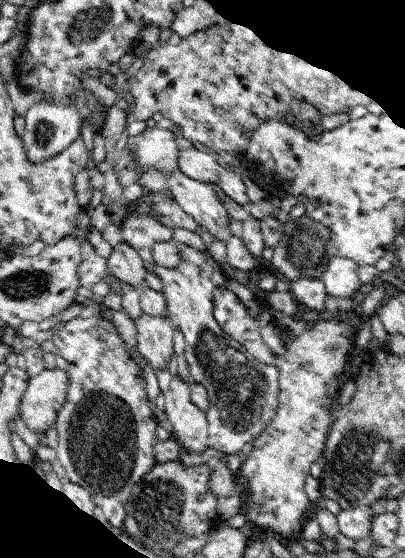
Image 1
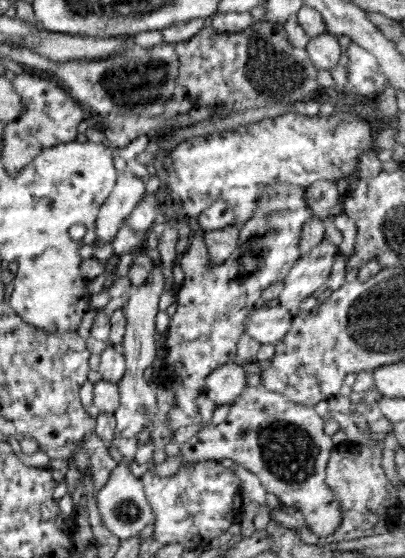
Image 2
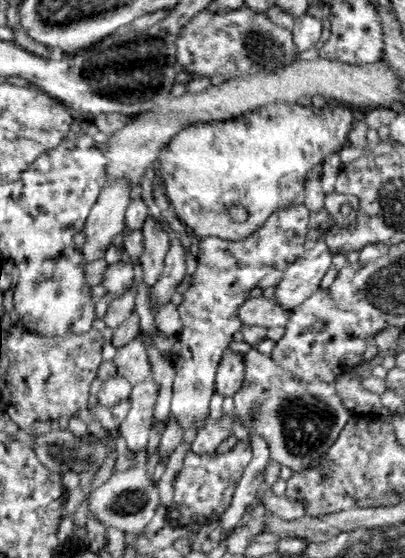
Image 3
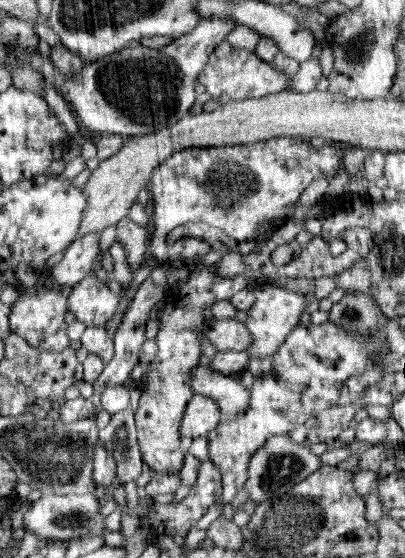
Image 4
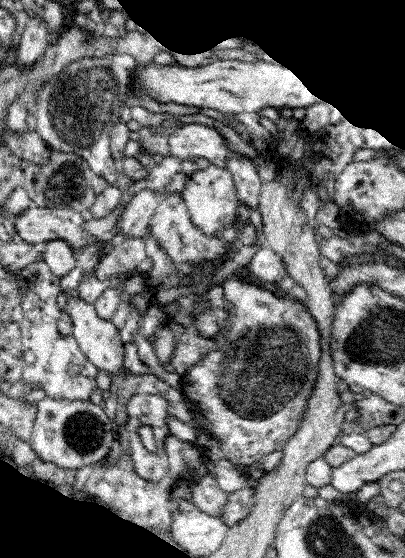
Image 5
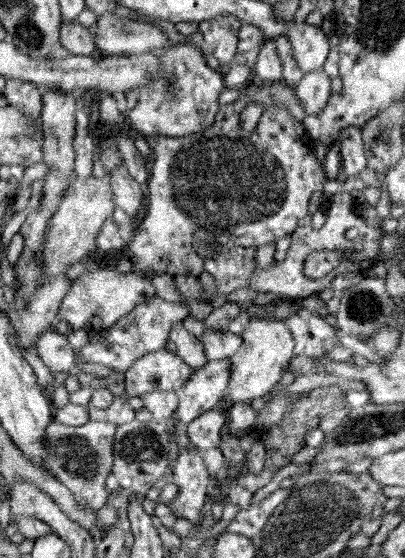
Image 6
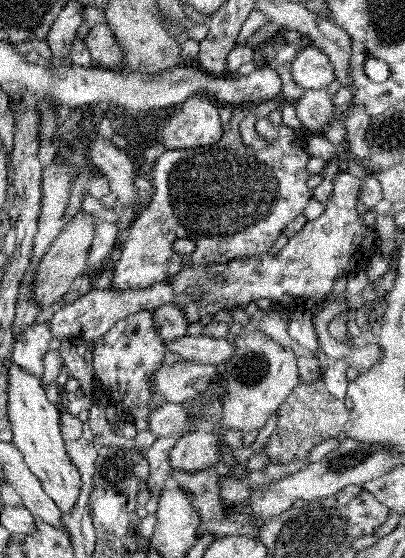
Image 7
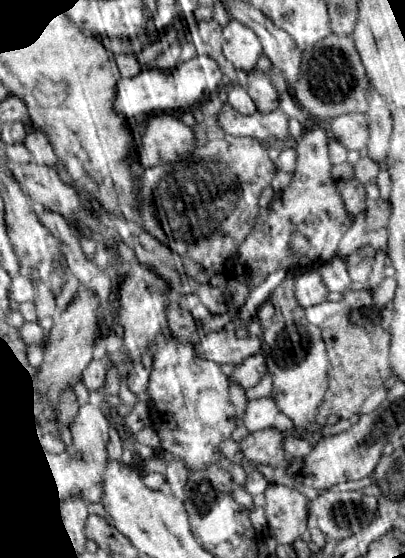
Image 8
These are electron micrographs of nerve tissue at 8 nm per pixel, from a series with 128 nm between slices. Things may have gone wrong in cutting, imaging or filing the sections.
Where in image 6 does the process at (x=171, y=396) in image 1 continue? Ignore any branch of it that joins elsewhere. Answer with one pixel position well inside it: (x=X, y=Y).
(x=268, y=347)

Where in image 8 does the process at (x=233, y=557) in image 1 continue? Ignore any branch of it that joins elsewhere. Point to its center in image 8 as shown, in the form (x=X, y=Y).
(x=353, y=129)

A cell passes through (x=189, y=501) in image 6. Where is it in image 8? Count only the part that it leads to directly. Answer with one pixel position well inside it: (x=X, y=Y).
(x=288, y=517)

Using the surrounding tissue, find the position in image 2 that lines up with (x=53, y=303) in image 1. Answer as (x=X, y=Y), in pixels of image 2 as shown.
(x=292, y=418)

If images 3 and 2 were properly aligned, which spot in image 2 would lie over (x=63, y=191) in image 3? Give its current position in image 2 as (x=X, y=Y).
(x=62, y=206)

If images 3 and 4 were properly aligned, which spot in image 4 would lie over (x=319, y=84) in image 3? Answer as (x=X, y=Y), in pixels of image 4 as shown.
(x=319, y=118)

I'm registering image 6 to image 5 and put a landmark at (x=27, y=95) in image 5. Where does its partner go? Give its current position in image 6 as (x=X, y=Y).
(x=99, y=507)

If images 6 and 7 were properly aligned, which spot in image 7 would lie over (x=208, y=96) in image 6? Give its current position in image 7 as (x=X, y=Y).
(x=205, y=109)

